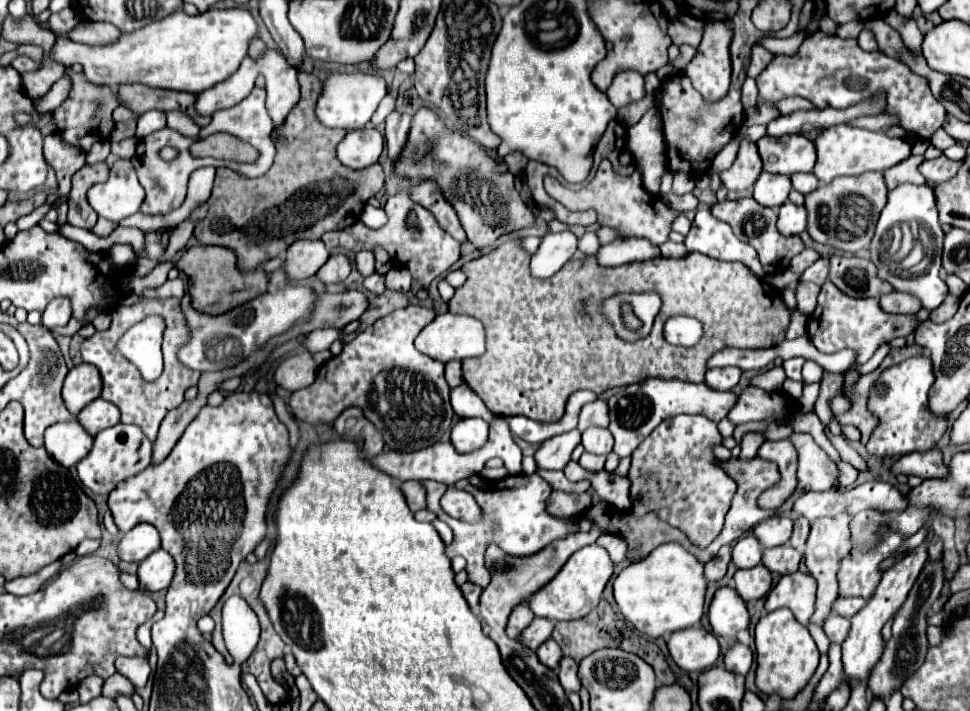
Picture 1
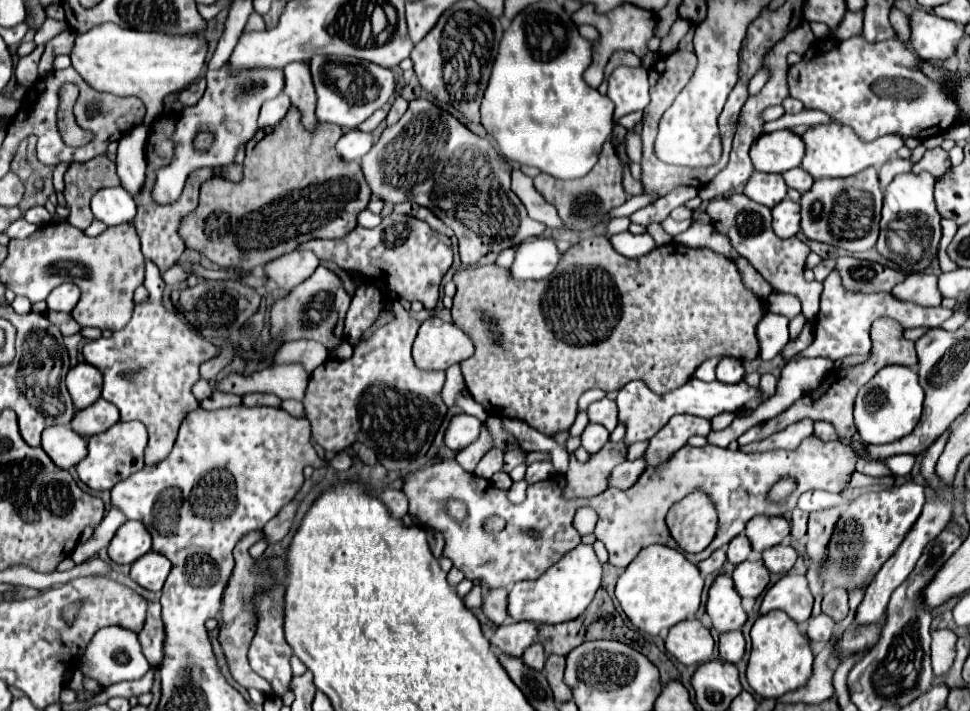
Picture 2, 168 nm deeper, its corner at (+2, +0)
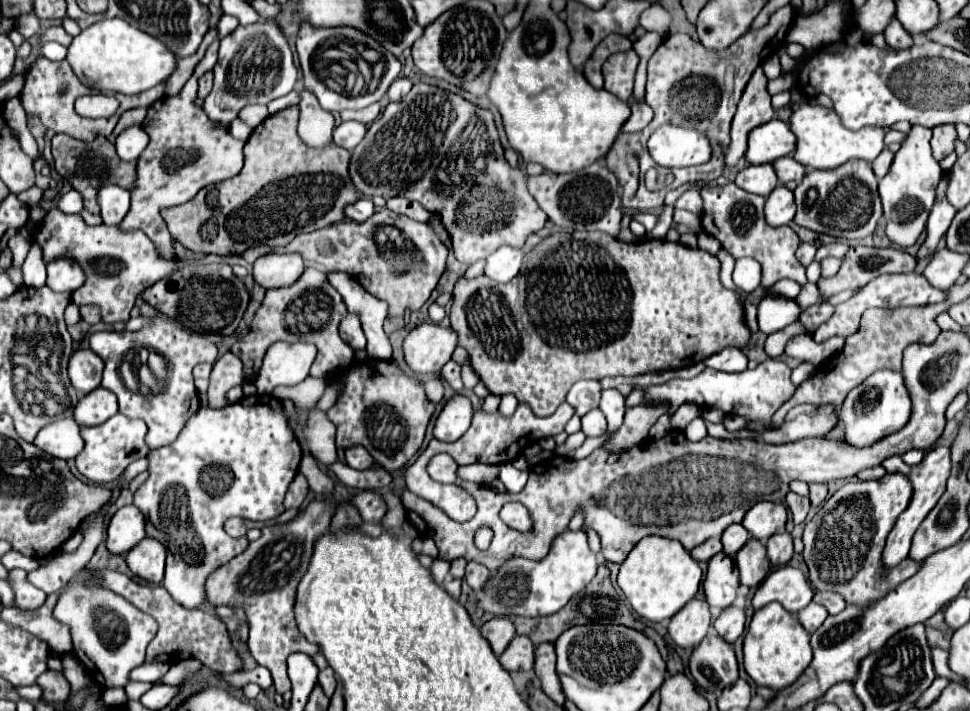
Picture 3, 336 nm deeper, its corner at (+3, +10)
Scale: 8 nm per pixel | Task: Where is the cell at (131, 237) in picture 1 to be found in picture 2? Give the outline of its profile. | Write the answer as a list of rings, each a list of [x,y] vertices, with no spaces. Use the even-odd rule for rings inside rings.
[[[146,259],[144,285],[148,287],[148,299],[134,307],[130,323],[124,329],[114,331],[112,337],[88,341],[82,347],[82,355],[90,365],[102,371],[102,397],[118,407],[120,419],[138,419],[146,425],[146,465],[154,465],[168,457],[182,419],[188,411],[198,407],[190,389],[200,379],[200,363],[214,357],[218,349],[202,339],[180,313],[172,313],[164,307],[162,295],[166,285],[160,277],[160,269],[150,259]]]

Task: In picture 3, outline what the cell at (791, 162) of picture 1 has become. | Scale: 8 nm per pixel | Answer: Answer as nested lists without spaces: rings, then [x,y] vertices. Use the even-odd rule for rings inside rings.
[[[771,119],[763,127],[755,127],[749,133],[745,159],[751,165],[773,163],[779,157],[791,155],[795,149],[795,135],[789,125],[779,119]]]

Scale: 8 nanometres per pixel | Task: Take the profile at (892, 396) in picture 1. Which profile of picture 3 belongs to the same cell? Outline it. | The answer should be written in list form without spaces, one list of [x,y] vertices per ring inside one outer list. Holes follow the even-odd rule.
[[[883,369],[875,371],[861,385],[849,391],[839,411],[839,423],[845,429],[845,443],[853,447],[867,447],[879,441],[881,437],[887,437],[905,427],[909,415],[911,415],[911,399],[907,395],[903,375],[897,371]]]

